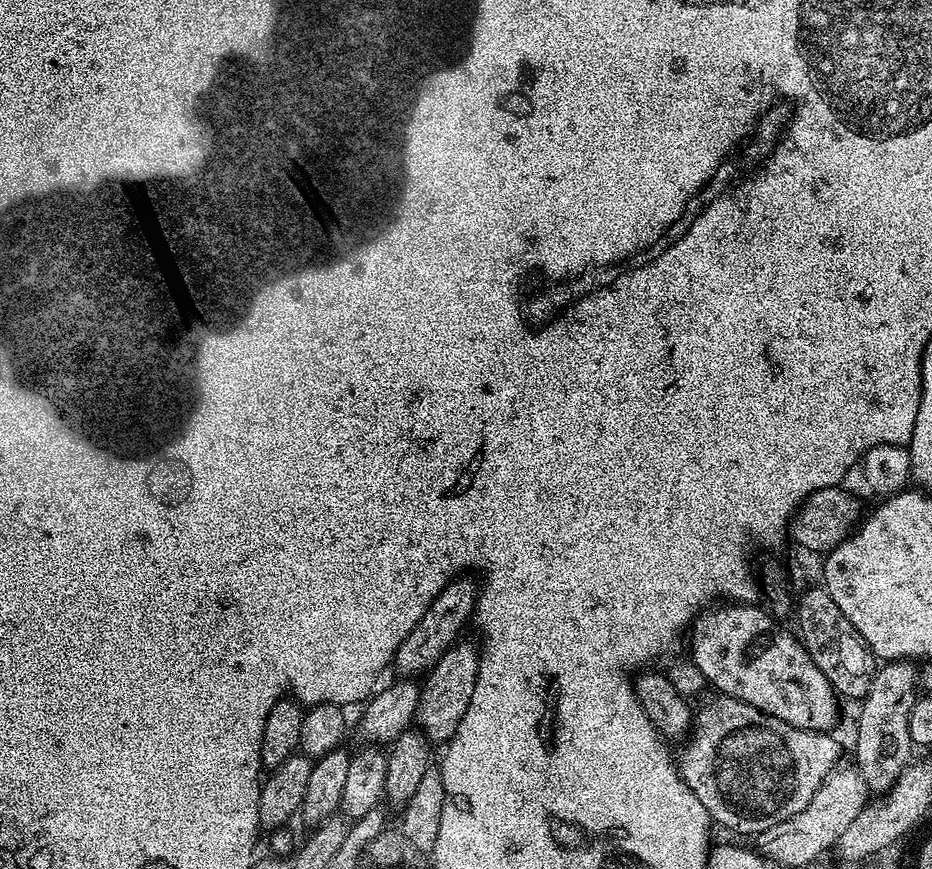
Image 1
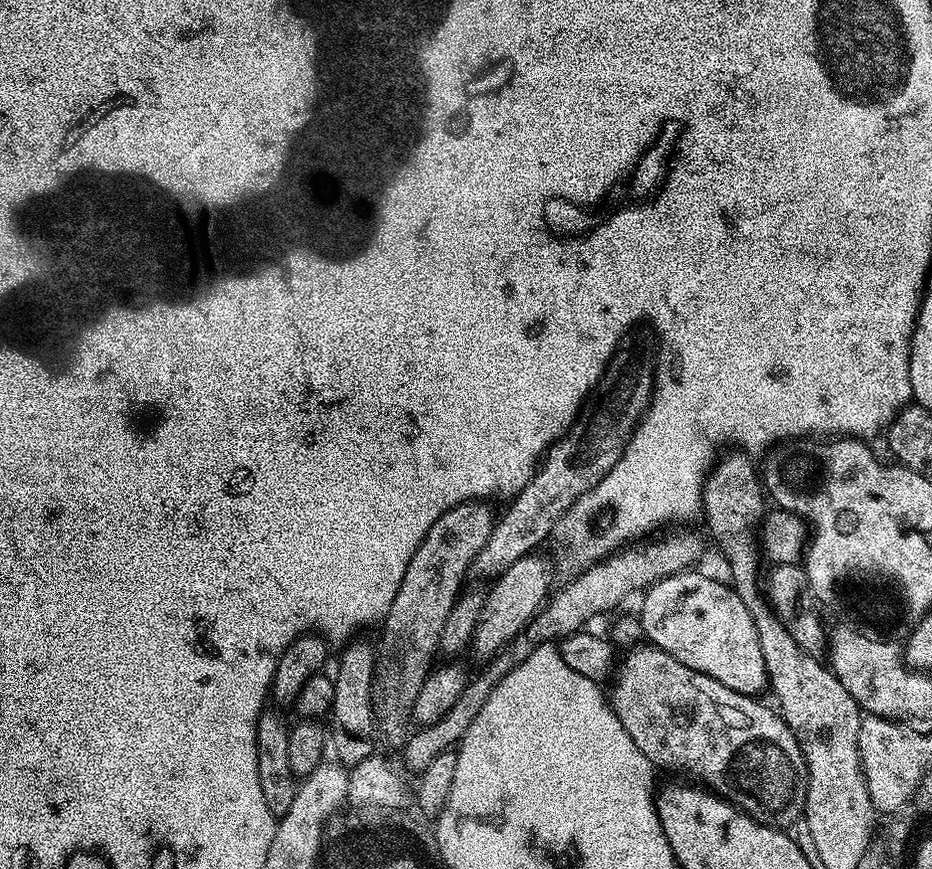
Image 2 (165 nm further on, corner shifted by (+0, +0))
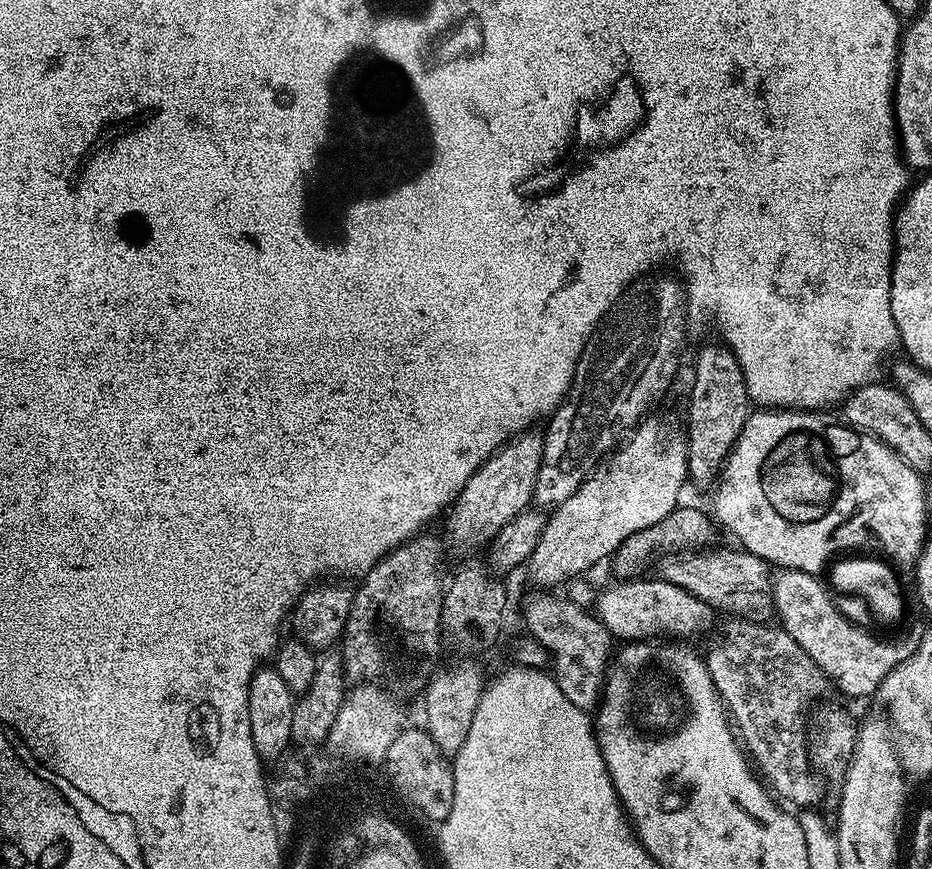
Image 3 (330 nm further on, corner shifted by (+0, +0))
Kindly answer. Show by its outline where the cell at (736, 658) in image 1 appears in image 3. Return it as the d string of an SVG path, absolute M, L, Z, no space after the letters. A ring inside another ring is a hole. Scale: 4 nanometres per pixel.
M624 578L612 584L596 600L594 615L617 641L700 636L712 624L713 609L694 594L659 578Z

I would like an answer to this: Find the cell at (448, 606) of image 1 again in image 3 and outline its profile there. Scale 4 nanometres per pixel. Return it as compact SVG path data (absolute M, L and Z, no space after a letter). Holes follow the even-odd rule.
M641 275L629 284L592 332L568 393L547 421L548 429L543 429L542 466L538 466L534 497L541 509L557 508L582 486L601 459L649 415L648 407L671 386L680 368L686 325L684 285L675 275L652 275Z

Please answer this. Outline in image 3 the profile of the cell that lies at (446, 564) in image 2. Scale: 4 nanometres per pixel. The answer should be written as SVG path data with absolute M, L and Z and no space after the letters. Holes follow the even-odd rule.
M525 430L507 440L495 454L462 486L447 509L447 539L460 548L476 548L487 545L510 522L533 503L536 495L538 466L542 466L544 437L539 431Z

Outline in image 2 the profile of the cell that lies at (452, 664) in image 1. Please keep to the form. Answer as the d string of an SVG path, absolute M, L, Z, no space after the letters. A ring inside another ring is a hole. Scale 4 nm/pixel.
M529 554L518 558L518 562L514 562L514 566L507 568L502 575L495 577L492 589L487 589L484 605L482 606L482 614L478 618L478 626L472 635L471 651L477 652L481 656L481 661L487 662L500 652L516 637L519 632L527 628L528 623L534 619L537 612L540 611L542 605L549 599L550 590L548 587L552 584L552 568L546 561L540 557L540 554Z

